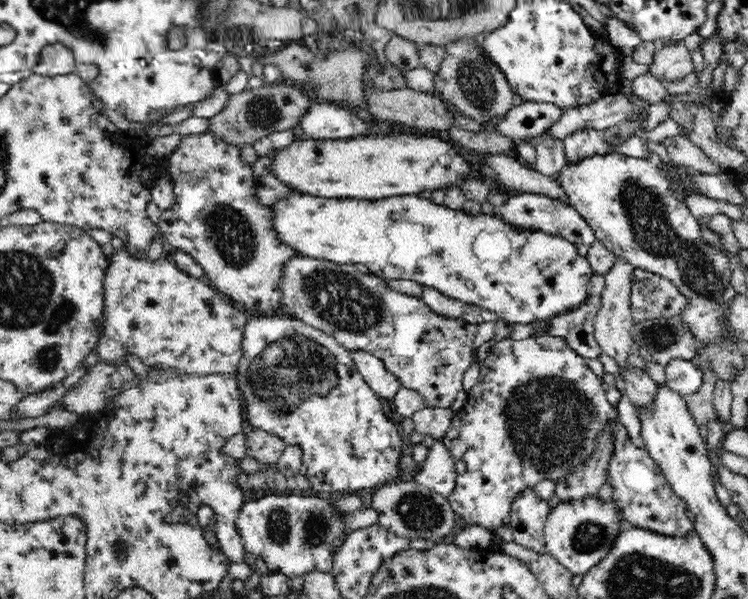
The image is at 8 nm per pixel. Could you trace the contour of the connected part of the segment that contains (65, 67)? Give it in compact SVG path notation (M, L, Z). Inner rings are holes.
M50 45L41 52L32 72L45 77L77 74L77 65L70 50L62 45Z

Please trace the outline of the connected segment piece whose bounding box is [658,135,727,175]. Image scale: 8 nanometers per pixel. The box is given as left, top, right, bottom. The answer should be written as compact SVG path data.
M668 136L659 146L664 146L672 164L685 164L692 169L707 175L717 175L727 172L722 170L722 166L712 160L698 144L694 144L688 136Z

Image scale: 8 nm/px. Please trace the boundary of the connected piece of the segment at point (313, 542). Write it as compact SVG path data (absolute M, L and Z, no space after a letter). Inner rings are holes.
M295 491L287 497L265 494L253 502L243 503L234 520L242 543L243 562L253 571L261 568L267 573L285 572L292 578L314 570L330 571L334 560L330 547L343 527L330 502Z

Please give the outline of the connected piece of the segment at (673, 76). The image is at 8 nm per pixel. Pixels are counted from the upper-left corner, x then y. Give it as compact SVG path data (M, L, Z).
M684 42L658 46L649 70L664 83L683 81L689 74L694 73L691 52Z

